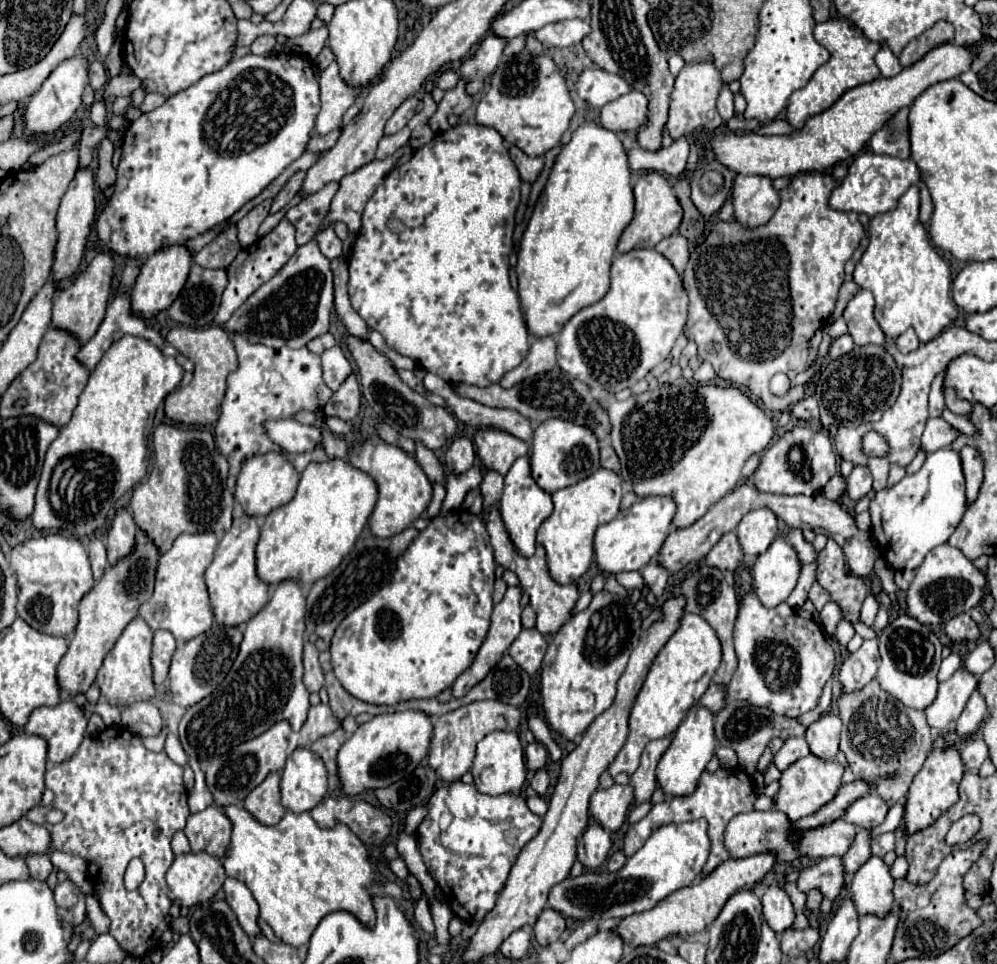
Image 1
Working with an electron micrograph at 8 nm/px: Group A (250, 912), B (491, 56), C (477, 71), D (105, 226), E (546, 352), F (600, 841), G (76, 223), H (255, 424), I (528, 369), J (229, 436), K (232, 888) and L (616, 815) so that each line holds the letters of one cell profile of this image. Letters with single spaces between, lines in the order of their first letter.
A K
B C
D
E I
F
G
H J
L

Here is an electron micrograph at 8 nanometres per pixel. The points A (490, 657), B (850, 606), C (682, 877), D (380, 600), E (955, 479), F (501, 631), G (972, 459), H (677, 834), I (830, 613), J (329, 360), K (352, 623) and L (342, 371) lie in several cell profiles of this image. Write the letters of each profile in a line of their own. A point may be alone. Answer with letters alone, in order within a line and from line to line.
A F
B
C H
D K
E
G
I
J L

